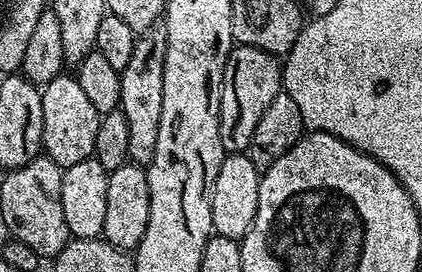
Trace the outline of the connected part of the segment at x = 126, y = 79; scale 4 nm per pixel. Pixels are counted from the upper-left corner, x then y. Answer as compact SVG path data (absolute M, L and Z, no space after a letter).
M147 31L135 40L132 59L128 59L128 67L120 71L120 110L127 119L129 134L127 155L133 164L143 167L152 163L156 155L156 135L160 135L160 107L164 107L165 54L165 32Z

